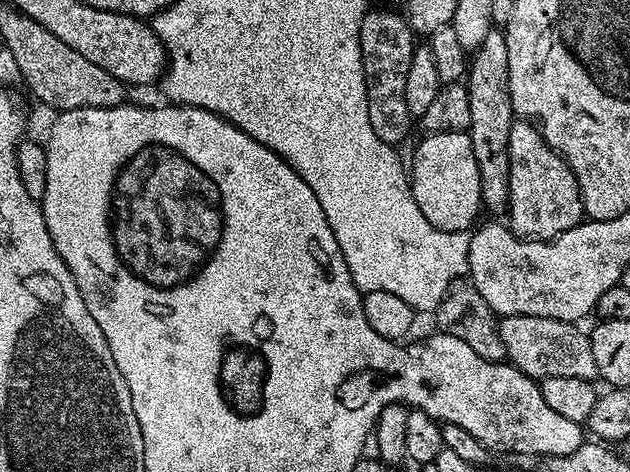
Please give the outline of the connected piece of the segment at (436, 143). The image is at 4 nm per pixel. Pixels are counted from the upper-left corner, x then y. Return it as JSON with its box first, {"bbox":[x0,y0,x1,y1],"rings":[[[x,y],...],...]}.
{"bbox":[408,132,482,232],"rings":[[[469,132],[426,133],[423,138],[423,141],[414,149],[414,158],[408,161],[410,190],[416,199],[416,207],[420,207],[420,211],[424,211],[424,219],[428,219],[428,223],[432,223],[432,227],[440,231],[467,232],[479,220],[478,213],[480,214],[482,209],[480,167],[476,167],[476,151],[472,151],[472,139]]]}

